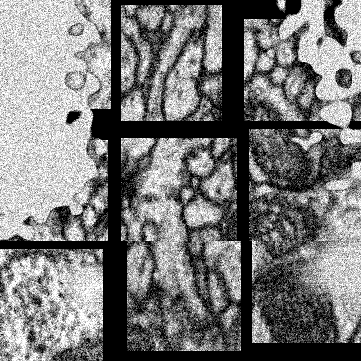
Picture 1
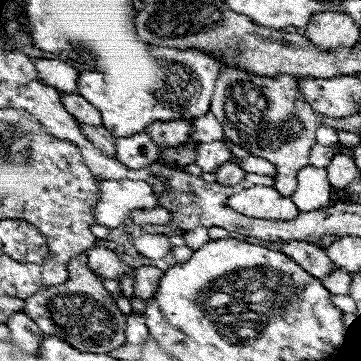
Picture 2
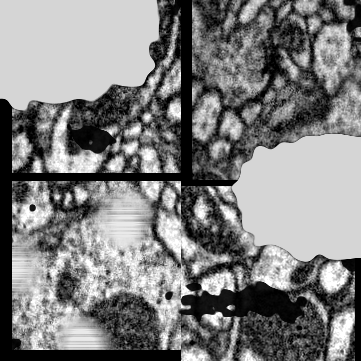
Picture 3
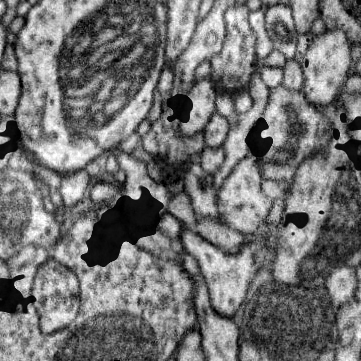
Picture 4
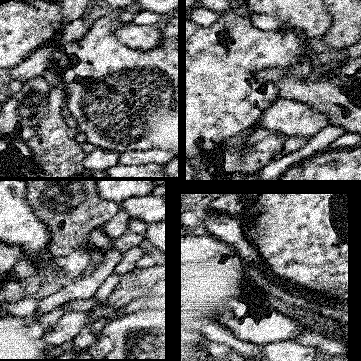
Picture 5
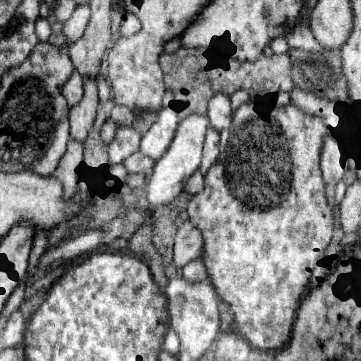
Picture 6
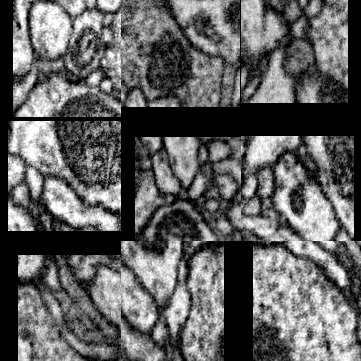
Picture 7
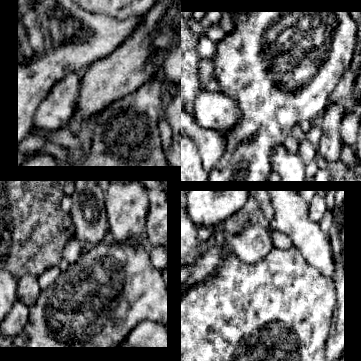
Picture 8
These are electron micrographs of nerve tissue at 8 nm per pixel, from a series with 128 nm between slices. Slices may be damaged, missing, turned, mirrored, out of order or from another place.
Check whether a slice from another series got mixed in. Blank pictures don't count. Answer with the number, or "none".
none

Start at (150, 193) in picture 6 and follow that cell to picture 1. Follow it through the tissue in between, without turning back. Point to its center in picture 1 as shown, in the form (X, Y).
(182, 91)

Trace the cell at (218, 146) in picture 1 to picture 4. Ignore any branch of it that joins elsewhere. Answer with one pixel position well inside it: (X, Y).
(243, 100)

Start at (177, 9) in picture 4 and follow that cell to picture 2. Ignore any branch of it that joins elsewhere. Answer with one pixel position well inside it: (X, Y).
(349, 253)

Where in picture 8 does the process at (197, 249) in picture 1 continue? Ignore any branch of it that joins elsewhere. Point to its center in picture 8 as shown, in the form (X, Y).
(317, 209)

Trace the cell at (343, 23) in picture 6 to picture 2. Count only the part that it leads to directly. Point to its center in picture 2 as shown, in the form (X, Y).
(344, 95)

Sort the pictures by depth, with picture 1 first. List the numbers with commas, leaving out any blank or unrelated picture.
1, 2, 4, 3, 8, 7, 5, 6

